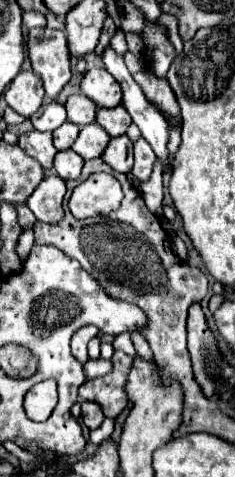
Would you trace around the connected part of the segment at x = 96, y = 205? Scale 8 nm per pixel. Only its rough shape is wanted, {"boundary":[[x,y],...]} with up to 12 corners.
{"boundary":[[96,172],[68,200],[74,218],[118,210],[120,182]]}

